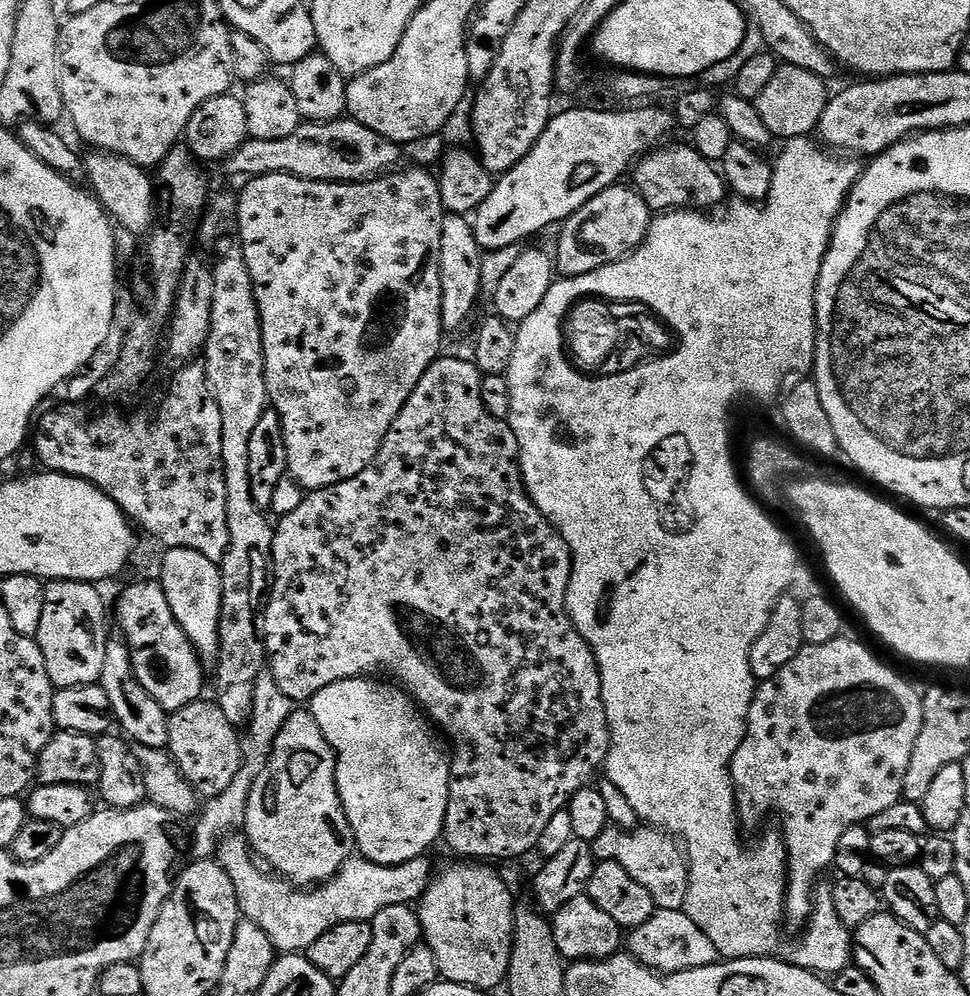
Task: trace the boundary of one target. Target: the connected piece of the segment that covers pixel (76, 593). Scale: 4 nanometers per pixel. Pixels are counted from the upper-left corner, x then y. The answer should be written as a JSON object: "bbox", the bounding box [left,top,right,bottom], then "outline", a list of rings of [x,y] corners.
{"bbox":[34,580,110,689],"outline":[[[54,580],[44,589],[42,606],[42,626],[38,626],[34,637],[46,658],[46,674],[50,674],[53,689],[81,688],[95,684],[102,674],[102,662],[106,658],[106,646],[110,633],[104,629],[104,600],[95,583],[83,580]]]}

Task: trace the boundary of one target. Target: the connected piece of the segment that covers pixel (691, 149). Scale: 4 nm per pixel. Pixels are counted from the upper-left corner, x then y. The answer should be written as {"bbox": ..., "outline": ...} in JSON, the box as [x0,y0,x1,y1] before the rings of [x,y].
{"bbox":[631,143,726,214],"outline":[[[687,143],[671,144],[645,155],[631,173],[631,183],[646,202],[646,206],[651,208],[653,213],[663,214],[691,208],[712,210],[723,205],[726,185],[721,169],[713,161],[702,158],[695,146],[689,146]]]}

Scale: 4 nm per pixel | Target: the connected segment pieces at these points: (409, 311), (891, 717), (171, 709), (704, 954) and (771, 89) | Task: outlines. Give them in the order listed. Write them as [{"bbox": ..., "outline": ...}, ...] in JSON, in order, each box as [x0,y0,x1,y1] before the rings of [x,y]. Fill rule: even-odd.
[{"bbox":[234,168,446,492],"outline":[[[408,168],[405,172],[393,170],[371,180],[359,182],[333,182],[330,180],[303,180],[285,172],[253,176],[238,192],[234,219],[240,227],[238,239],[250,266],[254,298],[260,311],[262,346],[264,347],[264,373],[269,405],[282,418],[282,434],[286,438],[288,475],[308,492],[329,488],[346,482],[374,462],[394,418],[406,406],[414,386],[426,370],[441,355],[440,336],[445,335],[442,322],[442,282],[440,281],[440,247],[442,222],[446,215],[439,192],[439,182],[424,168]]]},{"bbox":[732,638,924,929],"outline":[[[841,638],[822,642],[821,644],[805,644],[798,658],[791,660],[783,670],[778,670],[774,678],[763,681],[757,687],[756,697],[752,700],[748,715],[748,729],[732,759],[732,785],[736,795],[736,814],[745,829],[759,829],[767,816],[780,816],[779,831],[784,837],[784,845],[788,847],[788,893],[784,896],[784,924],[787,927],[803,929],[812,917],[812,906],[816,898],[816,889],[820,875],[836,863],[836,851],[842,834],[850,830],[850,826],[867,825],[870,818],[881,814],[902,800],[902,781],[906,779],[906,770],[910,766],[910,757],[914,754],[914,742],[918,742],[918,734],[922,734],[924,721],[924,698],[912,684],[907,684],[892,668],[887,668],[870,649],[856,640]]]},{"bbox":[116,582,206,714],"outline":[[[159,582],[148,583],[152,584],[132,584],[121,594],[116,604],[116,620],[120,623],[119,635],[132,655],[138,682],[142,682],[164,711],[171,714],[205,695],[206,668],[201,664],[200,655],[194,650],[190,638],[186,638],[182,626],[178,626],[162,585]]]},{"bbox":[626,909,720,974],"outline":[[[657,909],[657,912],[642,926],[633,929],[629,936],[630,940],[628,942],[627,939],[626,942],[629,953],[651,970],[662,974],[684,972],[686,969],[712,965],[720,958],[714,942],[702,933],[702,930],[683,912],[683,909],[678,911]]]},{"bbox":[754,64,830,142],"outline":[[[780,64],[766,88],[758,94],[754,101],[758,114],[762,114],[762,122],[766,122],[766,130],[770,130],[773,138],[787,142],[799,136],[811,137],[819,129],[820,119],[830,99],[829,85],[818,74],[810,74],[810,70],[798,70],[798,66]]]}]

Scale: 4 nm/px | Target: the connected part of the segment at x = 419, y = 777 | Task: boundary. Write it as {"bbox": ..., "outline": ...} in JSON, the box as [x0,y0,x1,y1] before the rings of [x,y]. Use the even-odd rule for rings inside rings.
{"bbox":[310,676,452,864],"outline":[[[356,676],[353,680],[334,682],[322,690],[318,690],[318,694],[312,696],[310,711],[314,722],[318,722],[322,734],[326,734],[326,742],[330,742],[330,746],[336,751],[336,785],[338,786],[340,801],[344,807],[344,813],[350,822],[352,833],[356,839],[359,855],[375,864],[401,864],[425,855],[429,851],[427,848],[435,840],[439,841],[443,837],[444,819],[446,818],[448,799],[450,798],[452,765],[449,753],[440,749],[440,744],[436,741],[437,733],[434,731],[433,725],[426,719],[425,713],[418,707],[416,701],[403,688],[393,686],[391,683],[388,683],[389,685],[383,684],[382,681],[376,679],[380,678]]]}

